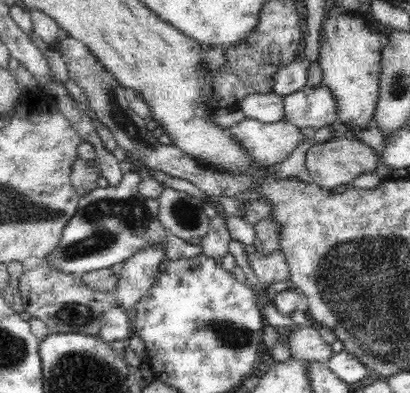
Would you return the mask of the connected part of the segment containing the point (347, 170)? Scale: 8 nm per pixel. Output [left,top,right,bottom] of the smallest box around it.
[306,138,379,189]

